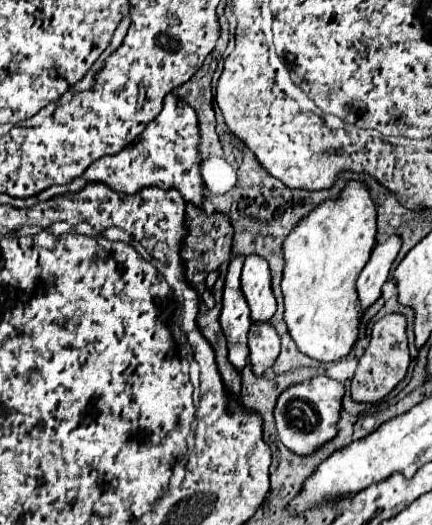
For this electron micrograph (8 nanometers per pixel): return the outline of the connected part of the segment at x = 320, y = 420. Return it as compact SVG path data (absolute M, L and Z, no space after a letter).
M317 375L311 377L309 381L287 387L279 395L273 411L275 427L281 443L293 453L307 455L313 453L319 445L331 441L337 435L337 421L339 421L343 395L345 395L345 385L335 379L329 379L327 375Z

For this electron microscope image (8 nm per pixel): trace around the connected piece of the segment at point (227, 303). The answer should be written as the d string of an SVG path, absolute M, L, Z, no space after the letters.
M235 255L229 263L229 271L225 277L225 289L223 289L223 309L219 317L223 333L227 337L229 361L235 365L235 369L243 369L249 357L247 331L251 325L251 313L241 293L243 259L245 259L243 255Z

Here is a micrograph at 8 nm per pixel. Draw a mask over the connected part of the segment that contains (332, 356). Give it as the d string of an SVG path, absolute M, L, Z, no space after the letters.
M347 181L335 199L323 201L305 215L283 241L285 323L305 355L327 363L343 359L359 337L361 305L355 279L371 257L377 235L377 211L369 185Z

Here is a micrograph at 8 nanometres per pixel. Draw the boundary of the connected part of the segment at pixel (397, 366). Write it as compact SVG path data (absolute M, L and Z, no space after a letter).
M385 315L373 325L371 341L365 353L361 355L353 381L351 381L351 397L361 403L377 403L391 389L403 381L409 367L409 349L407 349L407 317L405 315Z

